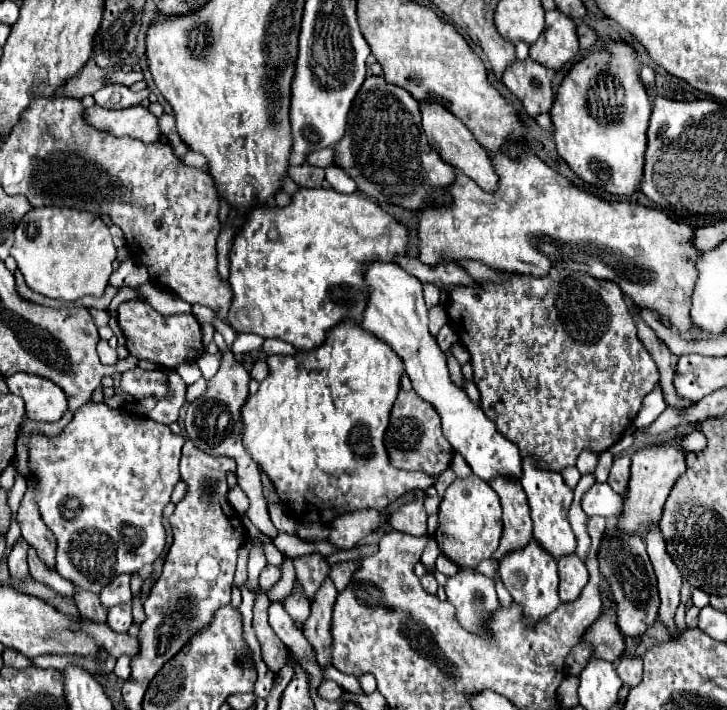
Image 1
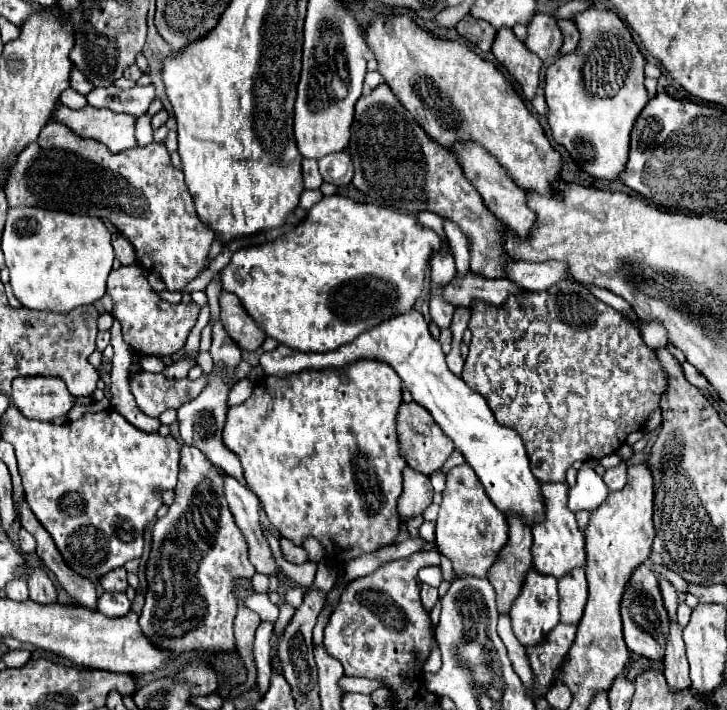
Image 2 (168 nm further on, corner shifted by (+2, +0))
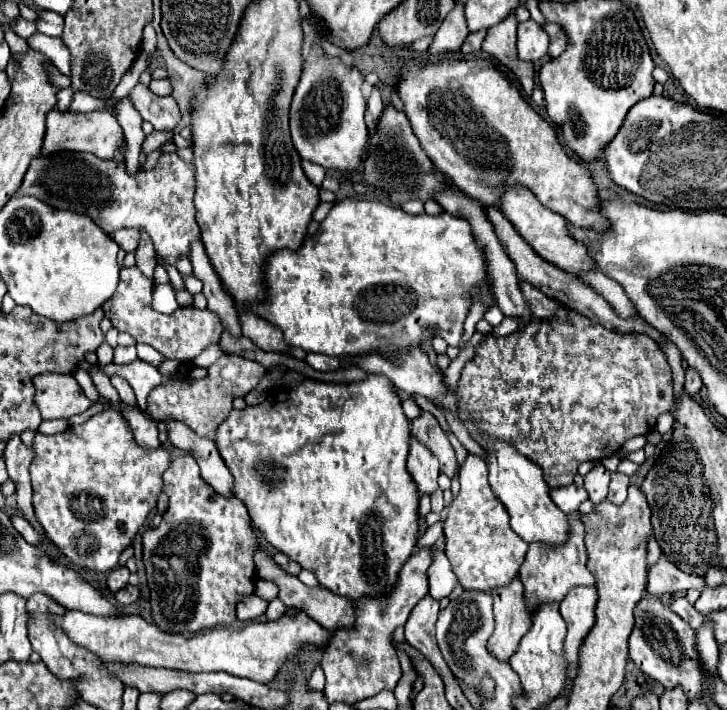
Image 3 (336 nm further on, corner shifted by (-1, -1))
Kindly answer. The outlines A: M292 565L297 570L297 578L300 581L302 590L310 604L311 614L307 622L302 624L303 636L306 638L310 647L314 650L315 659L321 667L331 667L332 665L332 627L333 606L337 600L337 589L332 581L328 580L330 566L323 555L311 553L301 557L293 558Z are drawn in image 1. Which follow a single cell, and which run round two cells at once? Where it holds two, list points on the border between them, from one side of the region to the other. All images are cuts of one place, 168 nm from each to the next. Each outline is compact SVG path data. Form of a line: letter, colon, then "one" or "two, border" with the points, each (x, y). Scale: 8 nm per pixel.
A: two, border (327, 580), (318, 587), (313, 599), (309, 603)

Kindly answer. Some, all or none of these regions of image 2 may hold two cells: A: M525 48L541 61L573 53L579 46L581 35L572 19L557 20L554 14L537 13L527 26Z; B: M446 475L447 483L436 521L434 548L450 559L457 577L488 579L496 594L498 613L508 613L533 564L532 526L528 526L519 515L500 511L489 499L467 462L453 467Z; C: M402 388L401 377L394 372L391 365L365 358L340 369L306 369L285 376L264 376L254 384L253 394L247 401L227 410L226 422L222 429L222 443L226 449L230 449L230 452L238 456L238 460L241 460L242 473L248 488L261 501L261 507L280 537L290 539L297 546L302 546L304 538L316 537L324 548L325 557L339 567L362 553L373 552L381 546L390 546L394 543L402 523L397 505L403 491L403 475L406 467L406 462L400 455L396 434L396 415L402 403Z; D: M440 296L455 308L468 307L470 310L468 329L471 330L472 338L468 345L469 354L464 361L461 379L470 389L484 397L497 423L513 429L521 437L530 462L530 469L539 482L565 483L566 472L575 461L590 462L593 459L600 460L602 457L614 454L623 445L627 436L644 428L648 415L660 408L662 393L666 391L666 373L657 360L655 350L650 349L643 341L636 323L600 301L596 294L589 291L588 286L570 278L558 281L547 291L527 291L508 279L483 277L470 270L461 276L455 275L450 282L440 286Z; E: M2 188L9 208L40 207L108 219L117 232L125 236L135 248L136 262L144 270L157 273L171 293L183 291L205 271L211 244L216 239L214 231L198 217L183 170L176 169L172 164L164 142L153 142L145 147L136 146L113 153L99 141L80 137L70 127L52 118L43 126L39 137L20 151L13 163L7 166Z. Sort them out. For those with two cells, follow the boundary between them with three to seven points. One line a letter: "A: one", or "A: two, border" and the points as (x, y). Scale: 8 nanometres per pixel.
A: two, border (558, 20), (557, 23), (563, 38), (559, 52), (561, 54)
B: two, border (506, 514), (508, 526), (507, 539), (493, 564), (486, 572), (486, 577)
C: one
D: two, border (522, 291), (512, 293), (498, 305), (474, 299), (467, 306)
E: one

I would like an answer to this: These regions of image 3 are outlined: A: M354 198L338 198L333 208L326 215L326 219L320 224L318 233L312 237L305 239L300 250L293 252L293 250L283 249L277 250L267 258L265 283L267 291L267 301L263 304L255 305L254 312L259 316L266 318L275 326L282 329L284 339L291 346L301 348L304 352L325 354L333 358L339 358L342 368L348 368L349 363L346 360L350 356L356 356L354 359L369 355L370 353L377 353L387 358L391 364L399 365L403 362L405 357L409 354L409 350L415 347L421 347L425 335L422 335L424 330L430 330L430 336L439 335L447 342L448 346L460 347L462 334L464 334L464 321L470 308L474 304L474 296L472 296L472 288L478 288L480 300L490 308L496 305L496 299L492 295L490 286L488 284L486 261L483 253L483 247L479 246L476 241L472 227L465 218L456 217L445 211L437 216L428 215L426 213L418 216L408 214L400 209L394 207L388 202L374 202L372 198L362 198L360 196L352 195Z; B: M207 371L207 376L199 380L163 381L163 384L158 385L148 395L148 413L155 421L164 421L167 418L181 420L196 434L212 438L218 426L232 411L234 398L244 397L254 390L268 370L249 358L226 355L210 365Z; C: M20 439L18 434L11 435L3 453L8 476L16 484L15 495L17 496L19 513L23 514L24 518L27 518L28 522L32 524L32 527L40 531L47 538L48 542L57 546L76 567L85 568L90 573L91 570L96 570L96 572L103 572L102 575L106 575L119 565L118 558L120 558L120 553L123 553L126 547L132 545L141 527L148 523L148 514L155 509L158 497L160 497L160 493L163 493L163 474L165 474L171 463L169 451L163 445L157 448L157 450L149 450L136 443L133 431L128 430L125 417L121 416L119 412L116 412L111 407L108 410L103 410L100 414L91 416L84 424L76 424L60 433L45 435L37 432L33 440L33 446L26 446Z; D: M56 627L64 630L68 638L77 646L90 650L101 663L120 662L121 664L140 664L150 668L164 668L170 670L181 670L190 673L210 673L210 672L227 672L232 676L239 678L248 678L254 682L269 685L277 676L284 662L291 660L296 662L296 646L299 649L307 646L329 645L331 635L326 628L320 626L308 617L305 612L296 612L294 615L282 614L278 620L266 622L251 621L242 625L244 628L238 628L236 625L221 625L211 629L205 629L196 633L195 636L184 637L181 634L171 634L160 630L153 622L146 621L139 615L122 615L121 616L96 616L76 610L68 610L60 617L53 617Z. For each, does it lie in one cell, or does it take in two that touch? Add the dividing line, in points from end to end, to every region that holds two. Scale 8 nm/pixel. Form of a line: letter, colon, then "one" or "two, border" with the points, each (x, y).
A: one
B: one
C: two, border (33, 446), (34, 455), (28, 468), (32, 490), (31, 503), (35, 519), (44, 534)
D: one

